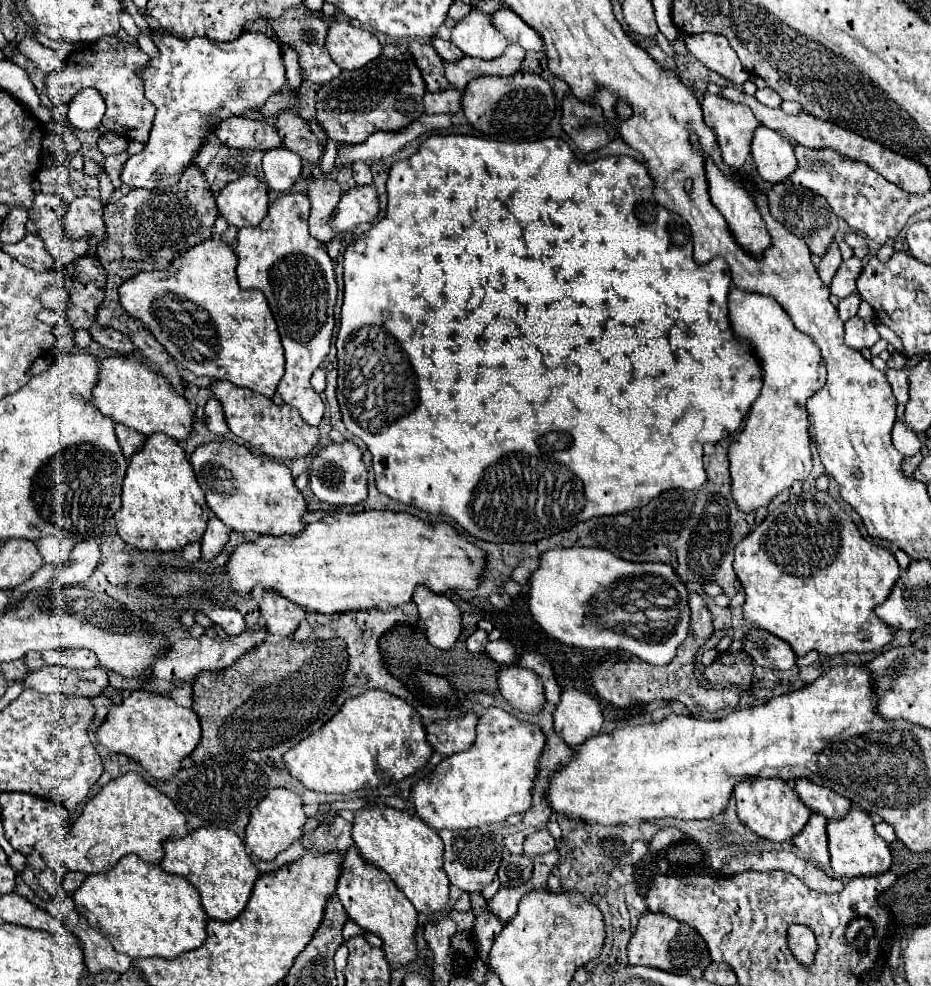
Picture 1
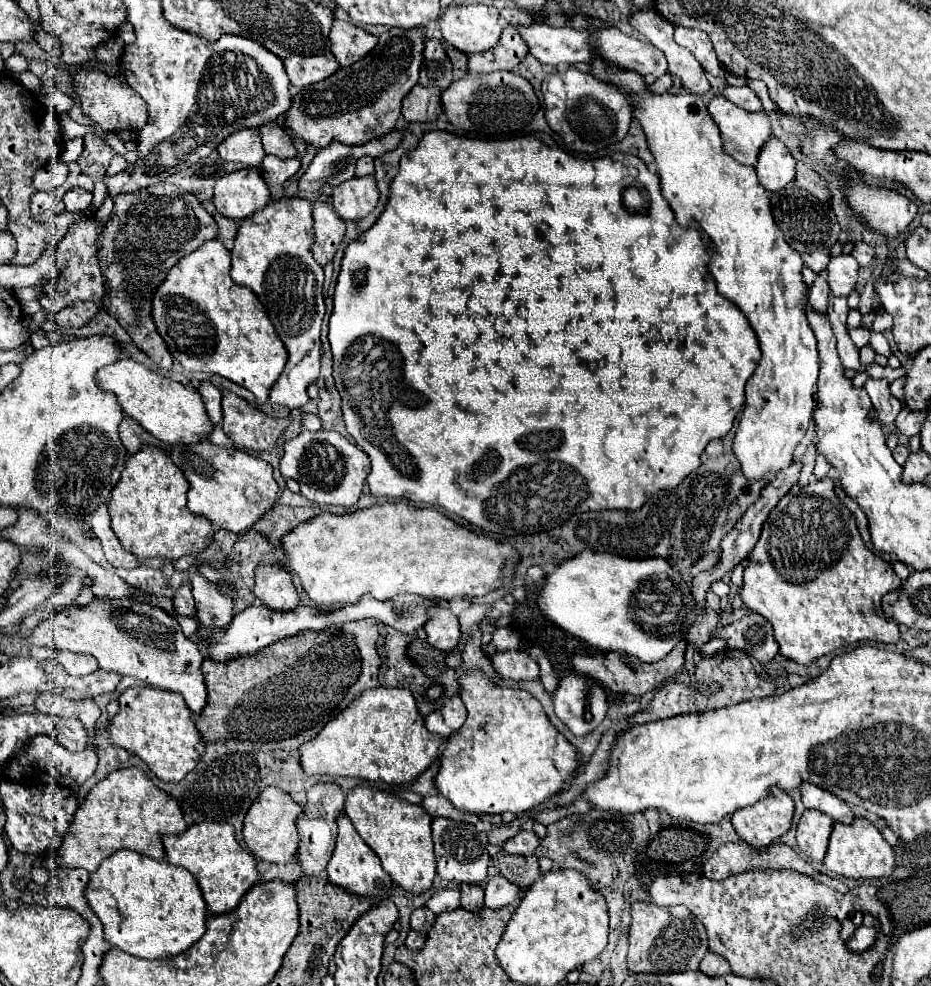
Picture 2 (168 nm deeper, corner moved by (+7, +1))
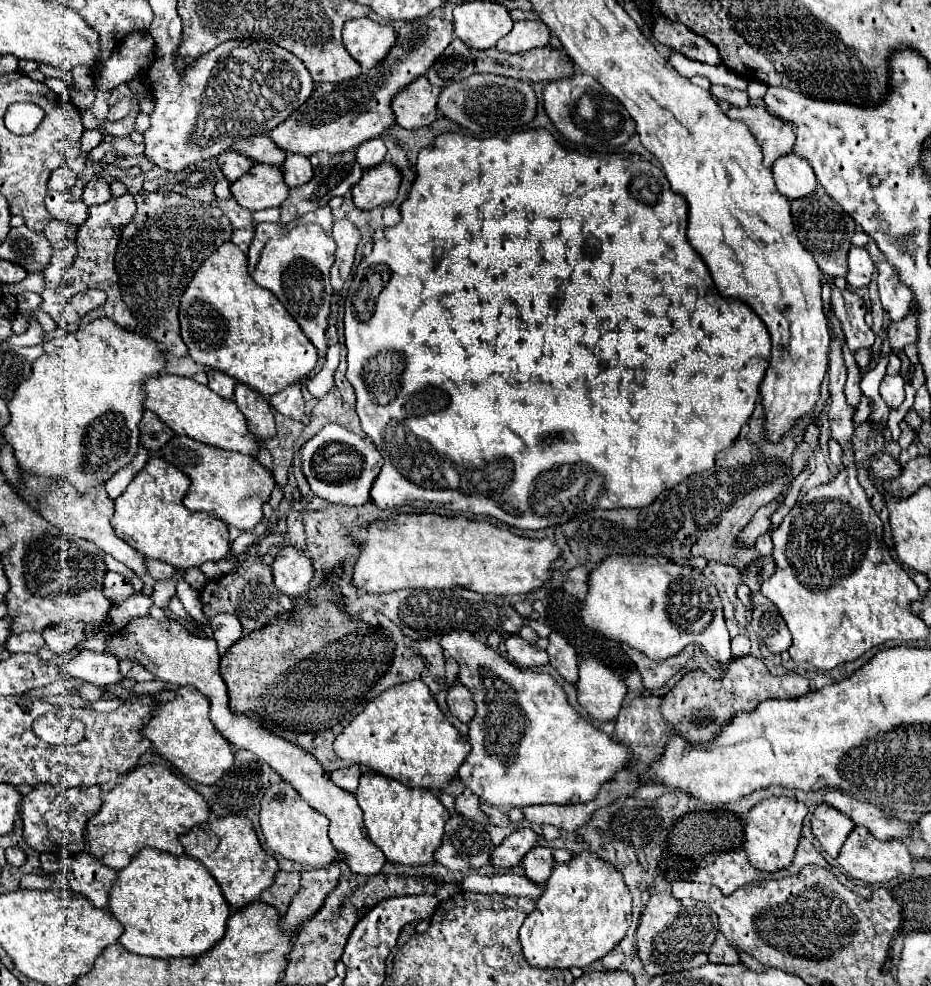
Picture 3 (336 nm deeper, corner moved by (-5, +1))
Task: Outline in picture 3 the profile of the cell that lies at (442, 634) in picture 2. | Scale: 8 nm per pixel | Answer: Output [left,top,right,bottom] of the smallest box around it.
[440,631,630,807]

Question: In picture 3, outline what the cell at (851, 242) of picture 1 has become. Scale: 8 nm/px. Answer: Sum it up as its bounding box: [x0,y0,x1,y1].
[876,259,914,321]

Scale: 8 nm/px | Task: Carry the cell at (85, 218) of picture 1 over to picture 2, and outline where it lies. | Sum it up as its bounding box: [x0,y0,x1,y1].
[64,187,92,211]

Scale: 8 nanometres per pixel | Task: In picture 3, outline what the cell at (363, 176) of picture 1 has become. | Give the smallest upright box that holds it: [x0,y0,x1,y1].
[356,139,386,169]

